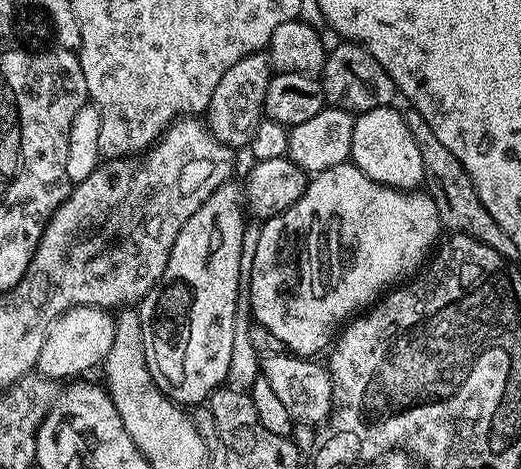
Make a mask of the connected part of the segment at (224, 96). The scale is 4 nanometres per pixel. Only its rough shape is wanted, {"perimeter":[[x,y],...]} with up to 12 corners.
{"perimeter":[[270,57],[237,60],[205,111],[221,144],[250,147],[265,117]]}

